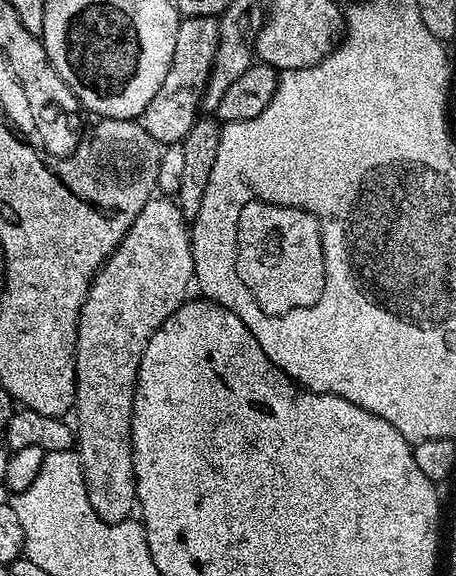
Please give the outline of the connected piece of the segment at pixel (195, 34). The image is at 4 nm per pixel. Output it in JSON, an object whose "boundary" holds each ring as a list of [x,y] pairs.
{"boundary":[[[191,16],[181,20],[179,30],[175,34],[175,54],[171,58],[171,66],[167,70],[167,78],[163,78],[163,86],[159,86],[159,94],[147,102],[139,122],[151,138],[162,146],[180,144],[191,126],[199,118],[201,99],[211,74],[211,66],[215,62],[215,50],[219,46],[219,26],[212,16]]]}

